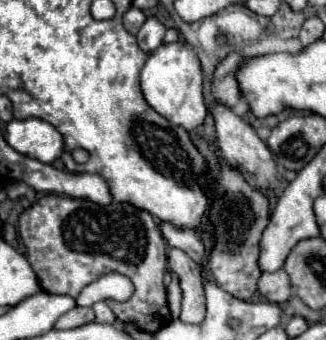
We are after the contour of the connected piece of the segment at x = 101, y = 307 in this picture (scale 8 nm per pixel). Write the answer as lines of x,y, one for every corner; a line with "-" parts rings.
94,303
94,313
96,313
96,321
98,323
112,323
116,317
114,317
114,313
112,313
112,309
106,305
106,303

